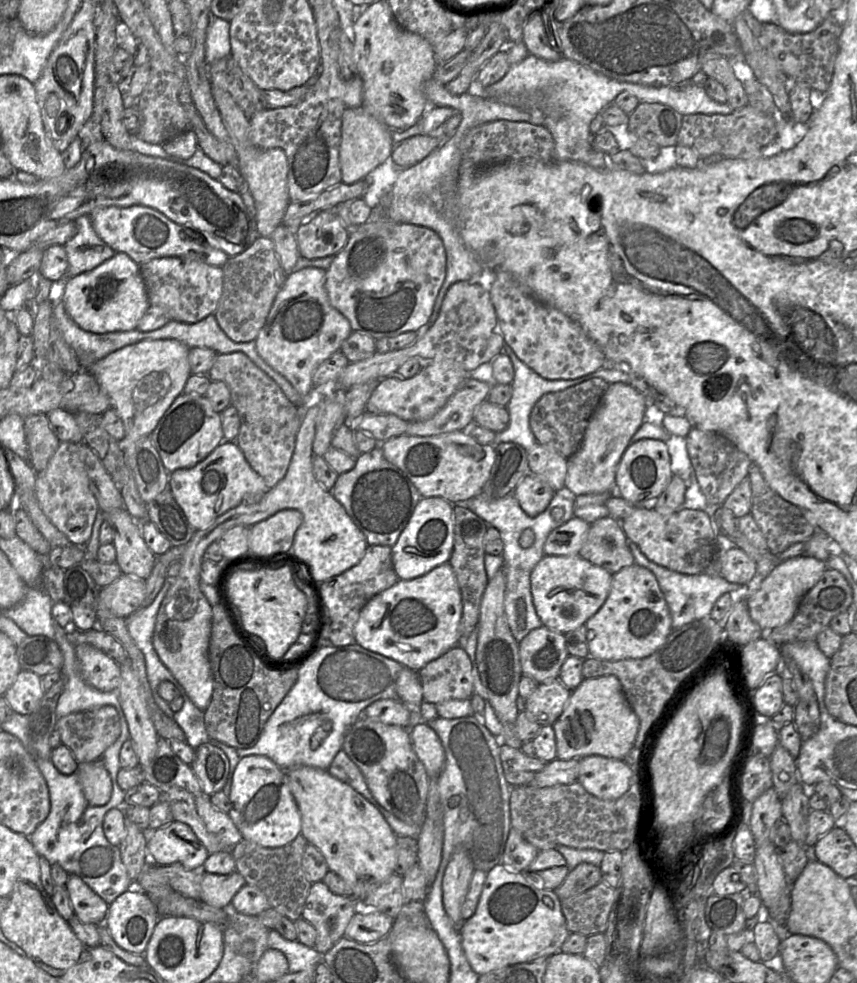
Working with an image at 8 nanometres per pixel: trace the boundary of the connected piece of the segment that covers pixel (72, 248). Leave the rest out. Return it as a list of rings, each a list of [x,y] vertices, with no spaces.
[[[88,215],[74,221],[77,232],[63,247],[67,254],[67,279],[88,272],[113,257],[116,252],[108,246],[95,232]]]

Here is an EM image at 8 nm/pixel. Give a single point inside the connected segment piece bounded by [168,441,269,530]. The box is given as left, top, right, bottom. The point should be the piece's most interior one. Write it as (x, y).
(219, 482)

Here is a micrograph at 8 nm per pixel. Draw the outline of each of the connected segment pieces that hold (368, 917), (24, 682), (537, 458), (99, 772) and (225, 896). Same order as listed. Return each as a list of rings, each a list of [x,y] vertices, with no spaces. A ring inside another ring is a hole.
[[[360,908],[350,920],[345,936],[364,944],[386,937],[394,924],[394,918],[376,910]]]
[[[21,670],[3,697],[14,712],[30,715],[37,709],[43,694],[41,677]]]
[[[537,443],[527,451],[529,473],[546,482],[555,492],[565,488],[567,459],[554,449]]]
[[[101,759],[78,763],[76,773],[90,805],[102,806],[109,801],[112,794],[112,781]]]
[[[236,870],[227,875],[202,872],[200,901],[225,909],[245,884],[246,880]]]

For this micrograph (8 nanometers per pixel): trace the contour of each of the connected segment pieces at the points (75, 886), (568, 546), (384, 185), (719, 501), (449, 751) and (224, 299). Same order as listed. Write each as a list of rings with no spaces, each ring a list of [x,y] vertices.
[[[69,874],[65,887],[69,893],[74,915],[84,923],[103,924],[105,922],[109,904],[80,877]]]
[[[573,516],[548,535],[544,544],[545,555],[579,555],[590,523]]]
[[[388,160],[371,171],[365,180],[367,189],[362,196],[363,201],[372,209],[377,206],[381,199],[387,196],[396,180],[396,164]]]
[[[693,426],[685,437],[688,457],[697,483],[710,507],[722,506],[740,482],[748,478],[752,462],[724,435]]]
[[[437,717],[425,722],[439,736],[445,751],[445,765],[437,777],[438,792],[443,806],[444,837],[442,859],[451,858],[455,850],[464,850],[475,870],[488,873],[502,863],[502,857],[511,830],[510,794],[512,787],[506,781],[500,759],[501,741],[483,724],[480,717],[455,719]]]
[[[259,236],[245,251],[229,257],[221,268],[223,272],[222,294],[213,315],[221,330],[234,342],[255,341],[287,276],[275,254],[271,238]]]

